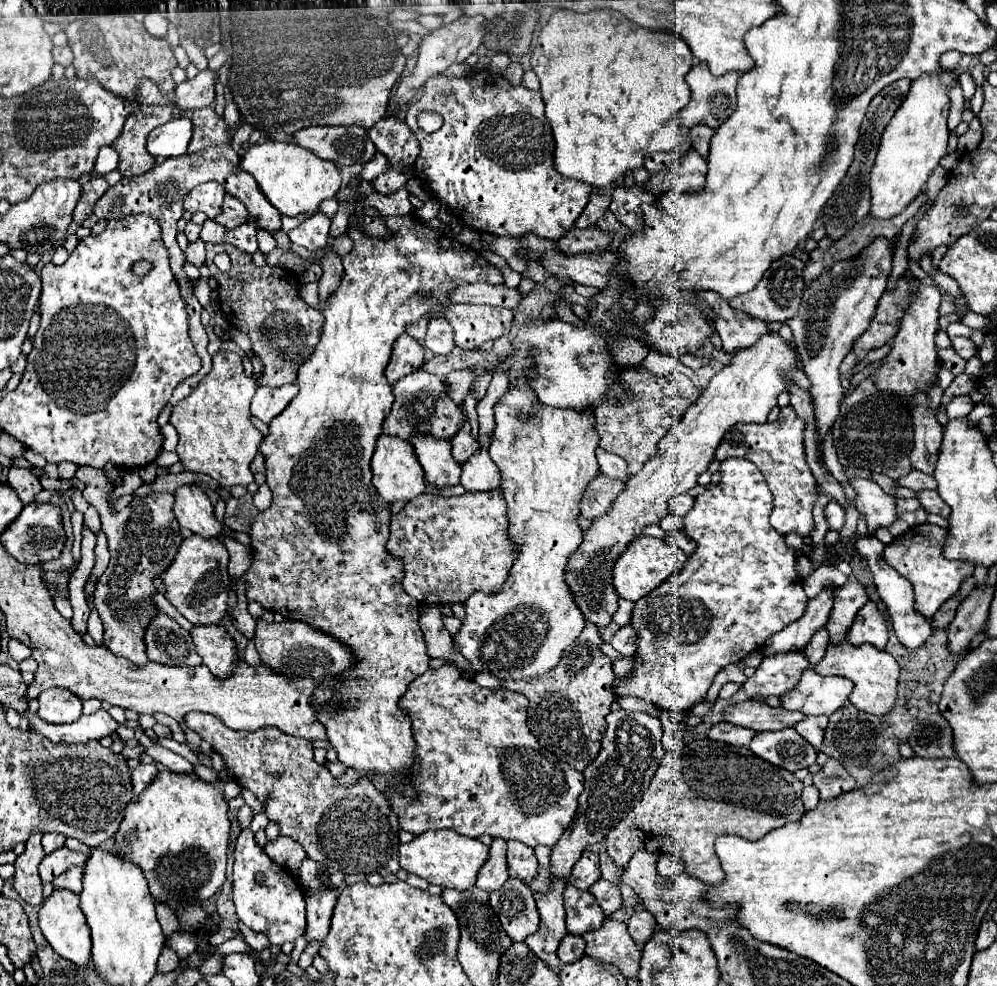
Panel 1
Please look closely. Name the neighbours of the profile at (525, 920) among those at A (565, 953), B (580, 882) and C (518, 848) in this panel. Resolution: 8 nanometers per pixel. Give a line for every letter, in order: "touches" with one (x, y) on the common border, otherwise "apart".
A: apart
B: apart
C: touches (520, 878)

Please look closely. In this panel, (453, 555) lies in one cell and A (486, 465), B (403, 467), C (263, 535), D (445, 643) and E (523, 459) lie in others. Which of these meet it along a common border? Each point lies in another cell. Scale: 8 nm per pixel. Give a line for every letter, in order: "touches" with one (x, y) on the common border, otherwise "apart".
A: touches (482, 491)
B: touches (418, 495)
C: touches (401, 563)
D: touches (428, 604)
E: touches (512, 550)

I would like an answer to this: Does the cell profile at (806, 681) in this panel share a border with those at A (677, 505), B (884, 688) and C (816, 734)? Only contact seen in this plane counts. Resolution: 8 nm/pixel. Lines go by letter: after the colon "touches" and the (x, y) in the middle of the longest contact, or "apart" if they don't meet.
A: apart
B: touches (836, 675)
C: touches (817, 715)

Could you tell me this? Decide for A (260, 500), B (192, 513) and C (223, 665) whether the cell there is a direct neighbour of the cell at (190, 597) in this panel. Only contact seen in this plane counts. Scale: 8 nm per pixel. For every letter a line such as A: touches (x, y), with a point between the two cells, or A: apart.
A: apart
B: touches (204, 537)
C: touches (205, 624)

